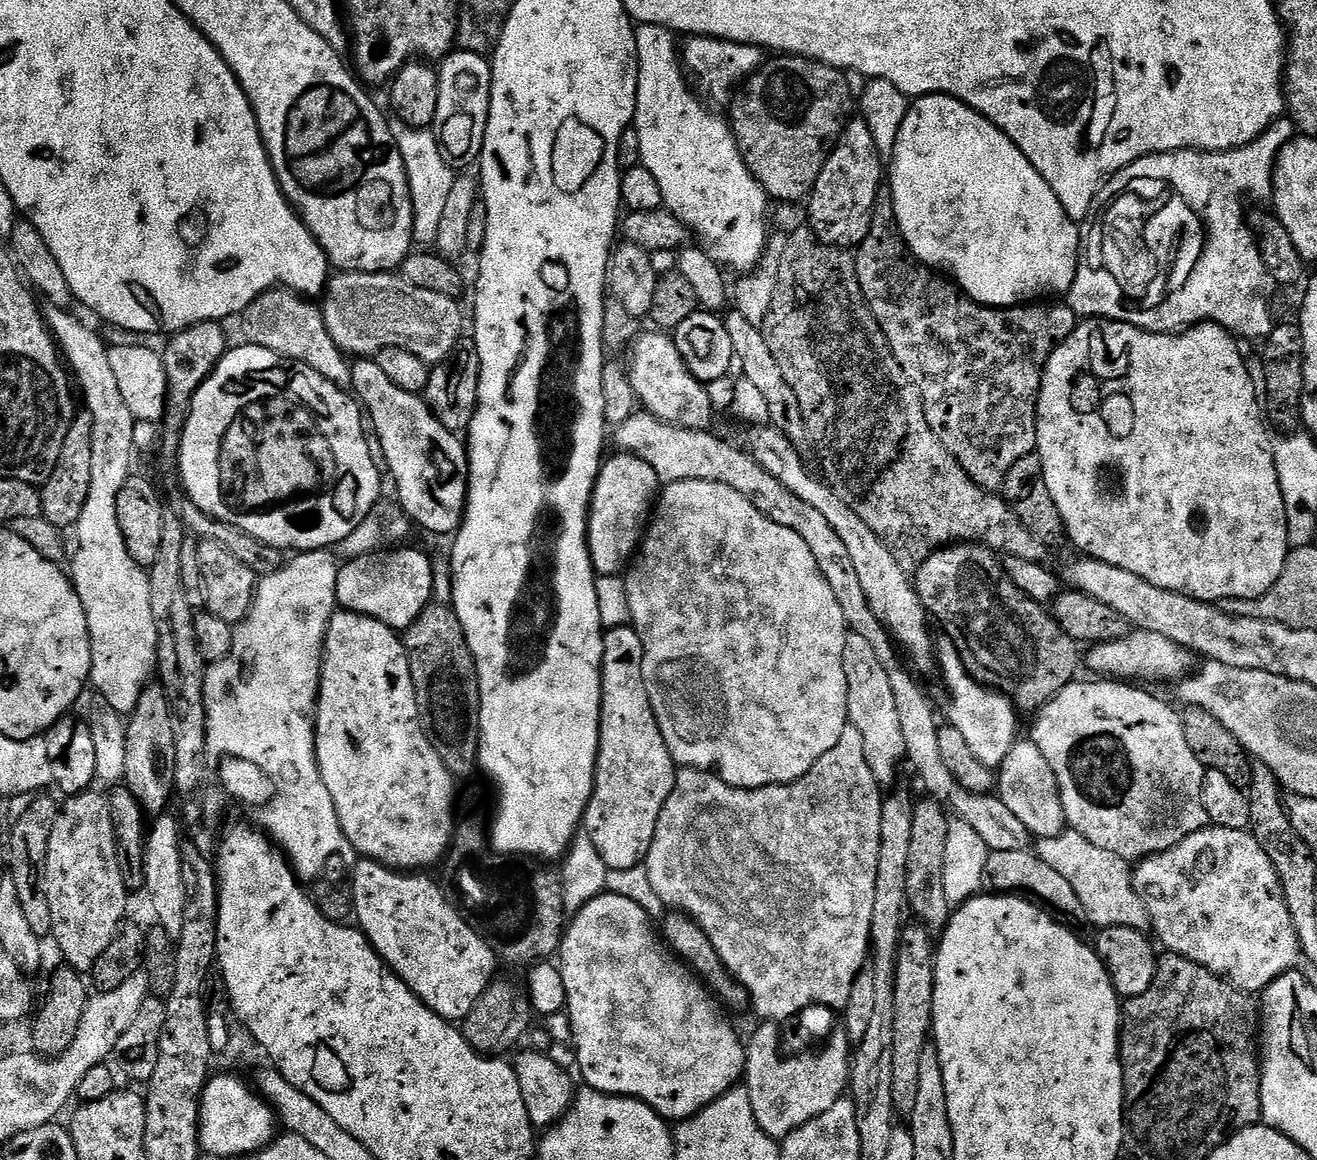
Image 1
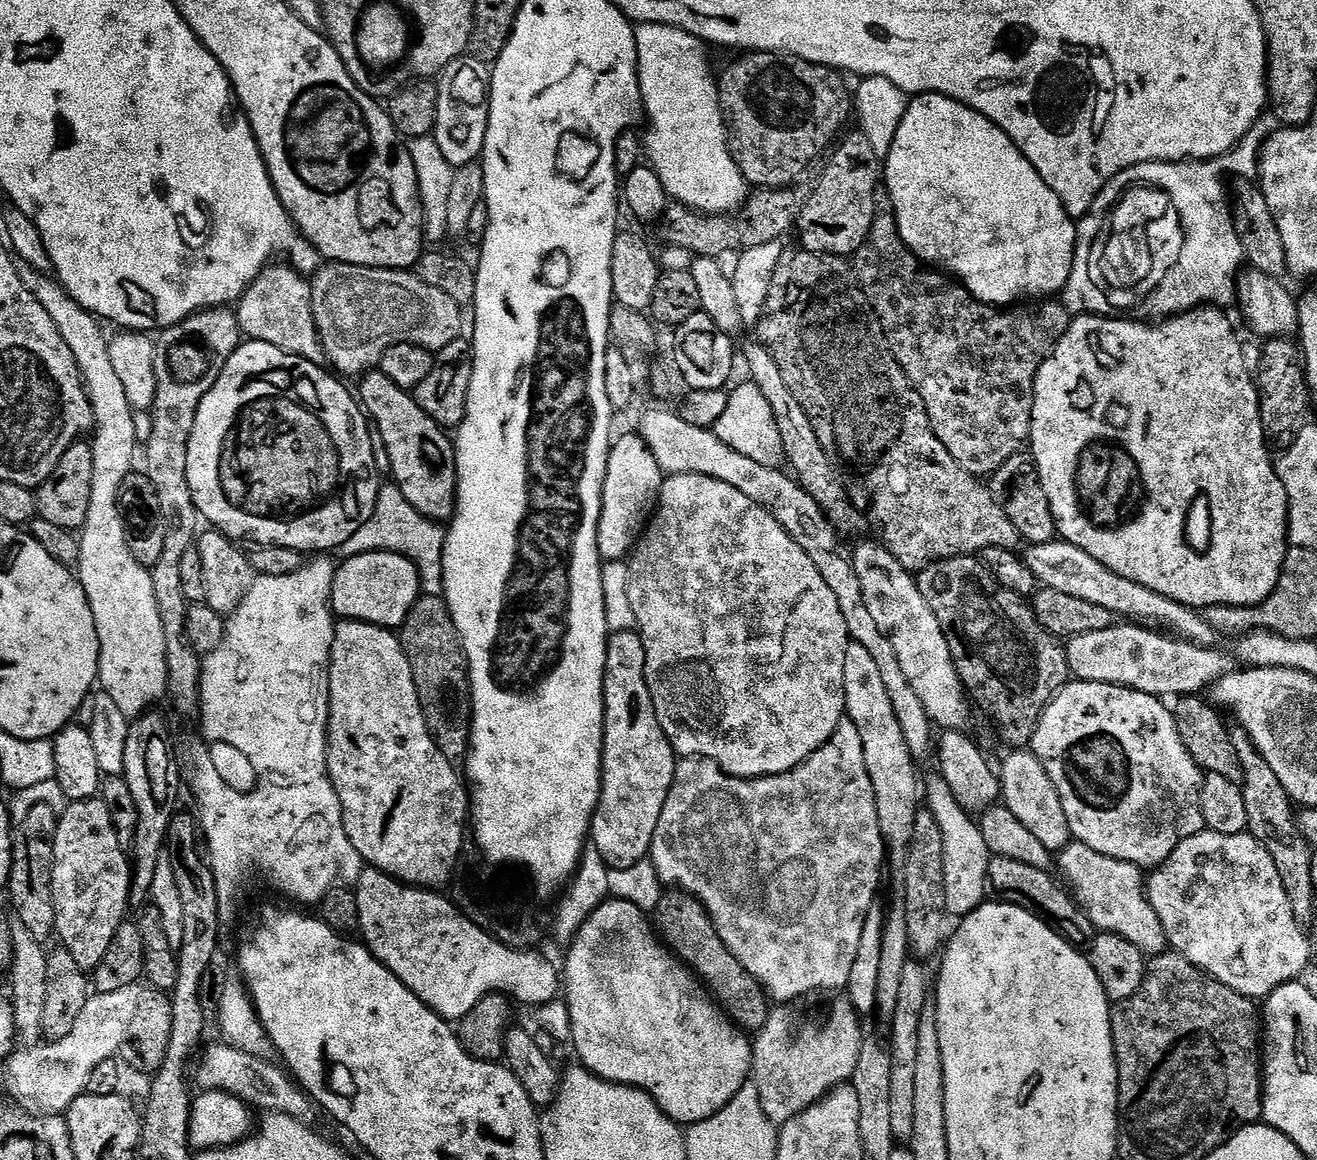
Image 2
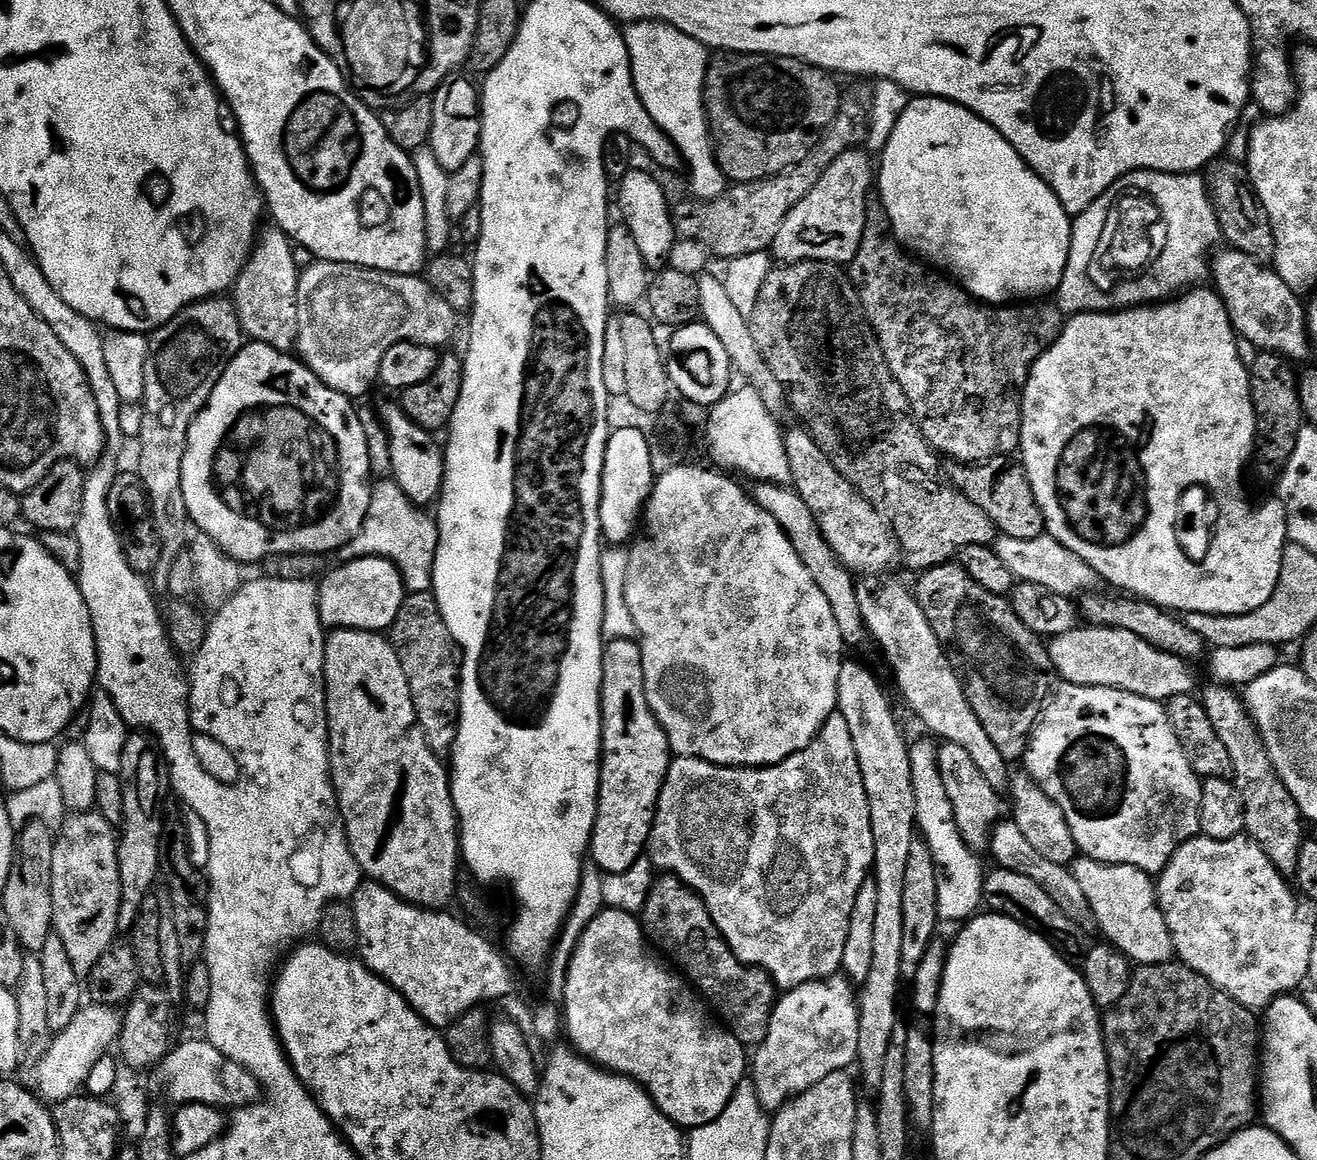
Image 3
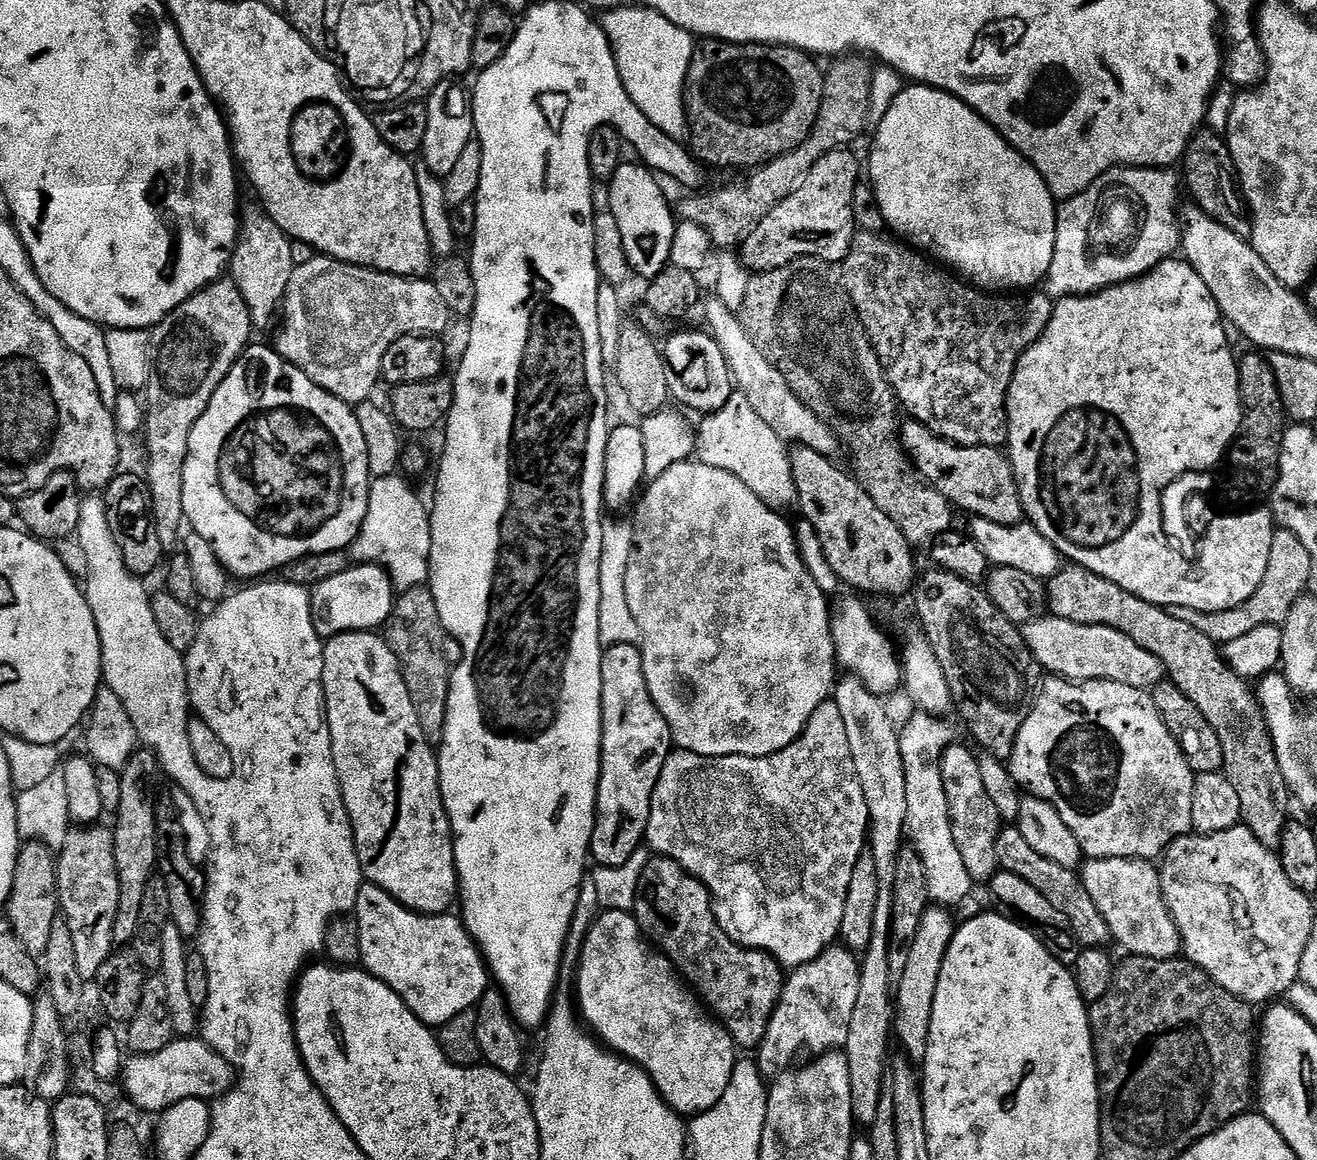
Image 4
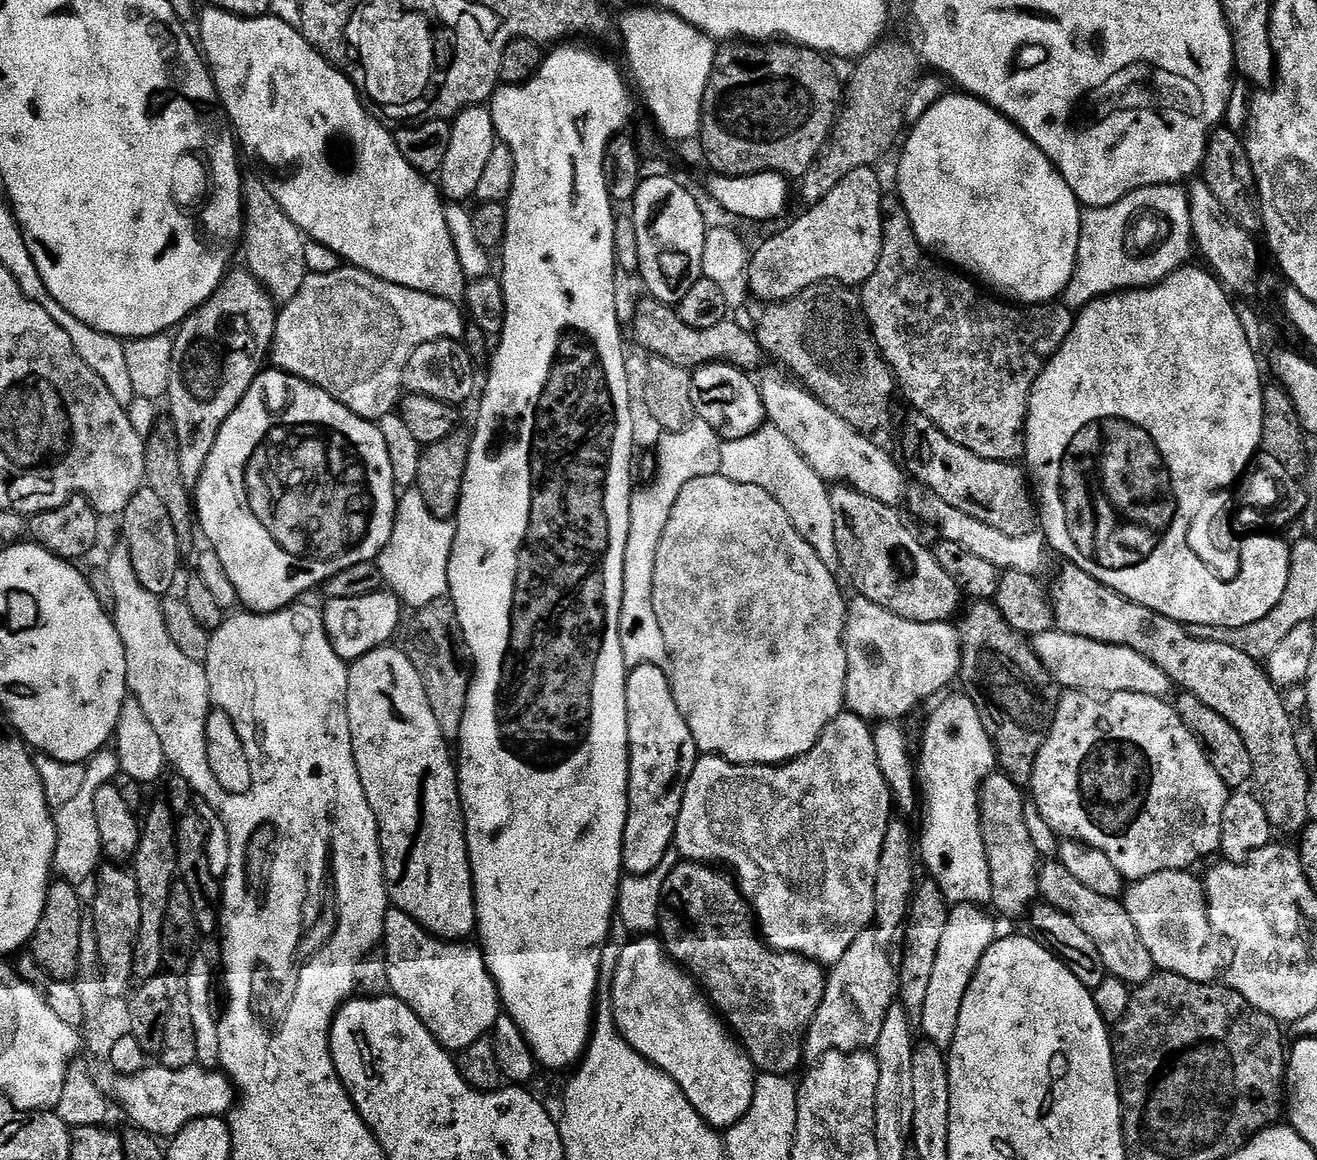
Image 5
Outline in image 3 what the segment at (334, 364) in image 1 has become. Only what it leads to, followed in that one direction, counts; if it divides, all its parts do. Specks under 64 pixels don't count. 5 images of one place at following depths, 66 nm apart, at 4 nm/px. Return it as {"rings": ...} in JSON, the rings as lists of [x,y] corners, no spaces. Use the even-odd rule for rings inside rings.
{"rings":[[[278,227],[266,228],[259,233],[252,254],[234,285],[236,313],[240,319],[240,328],[249,341],[268,344],[279,352],[291,353],[296,347],[296,335],[300,329],[296,299],[301,269],[296,268],[296,256],[292,253],[293,241]]]}

